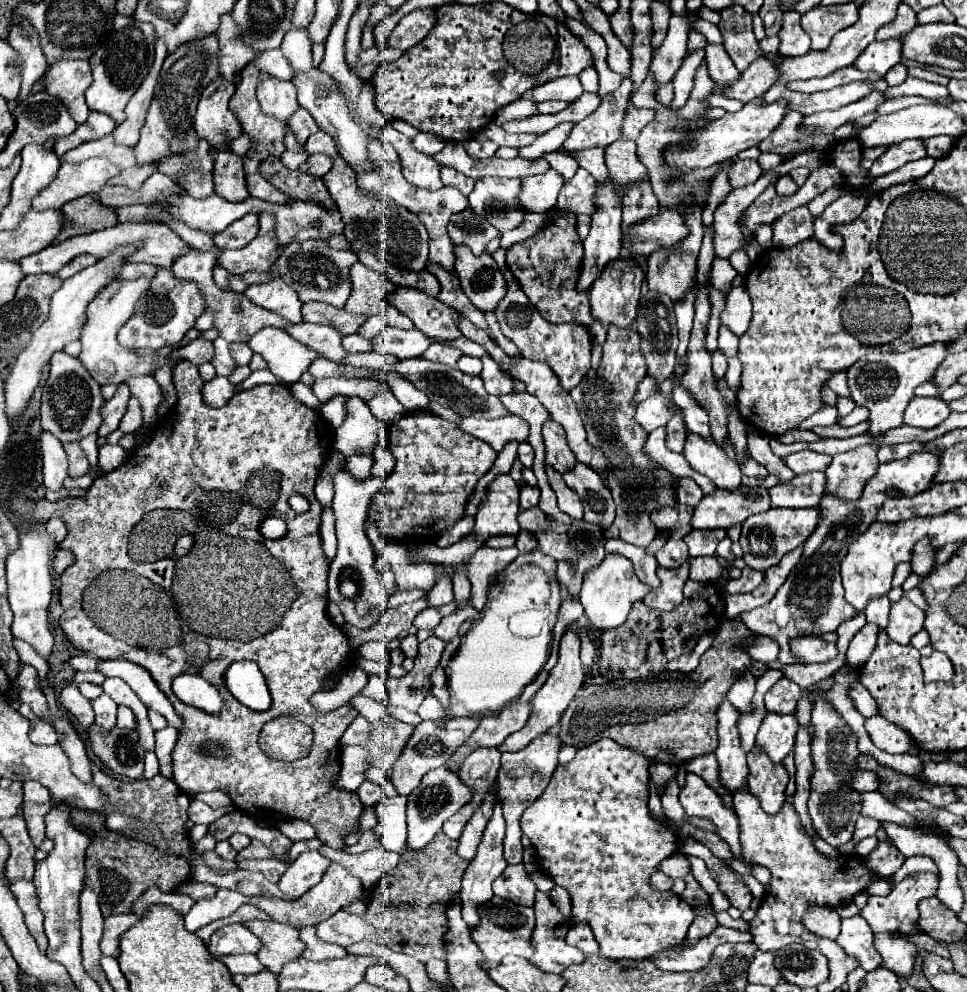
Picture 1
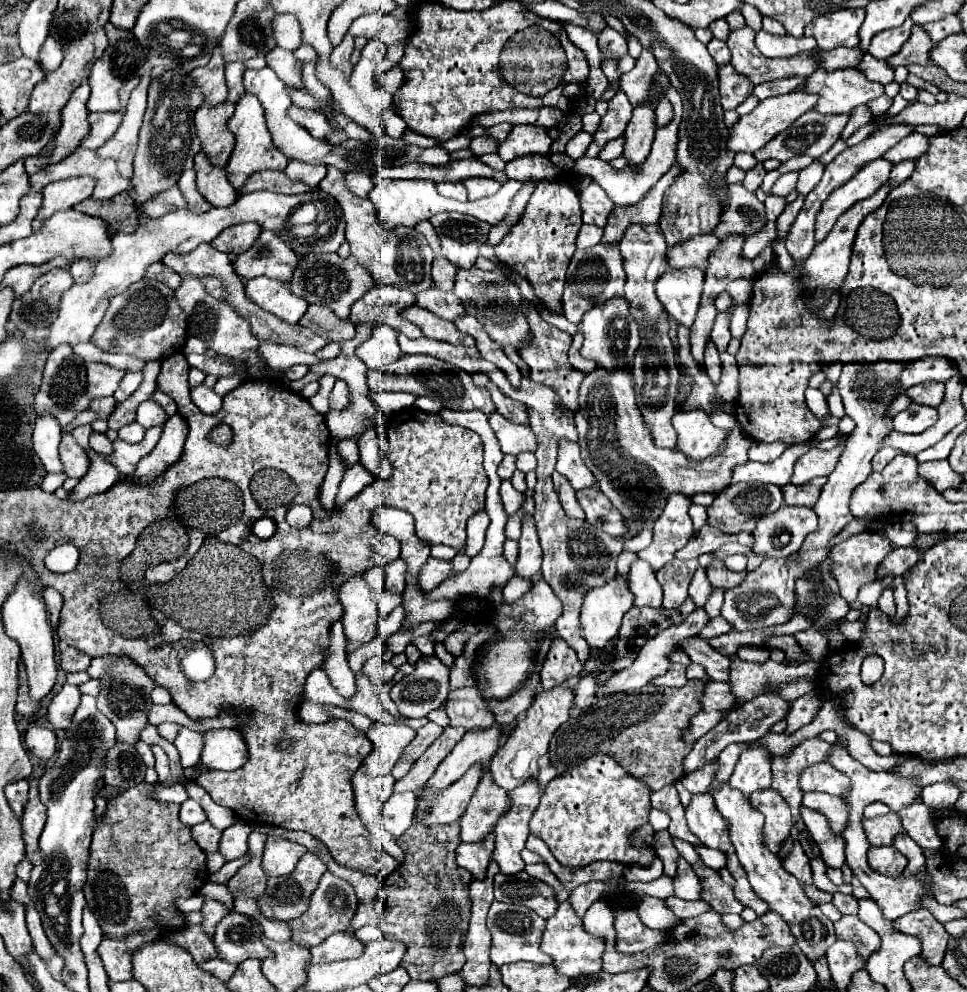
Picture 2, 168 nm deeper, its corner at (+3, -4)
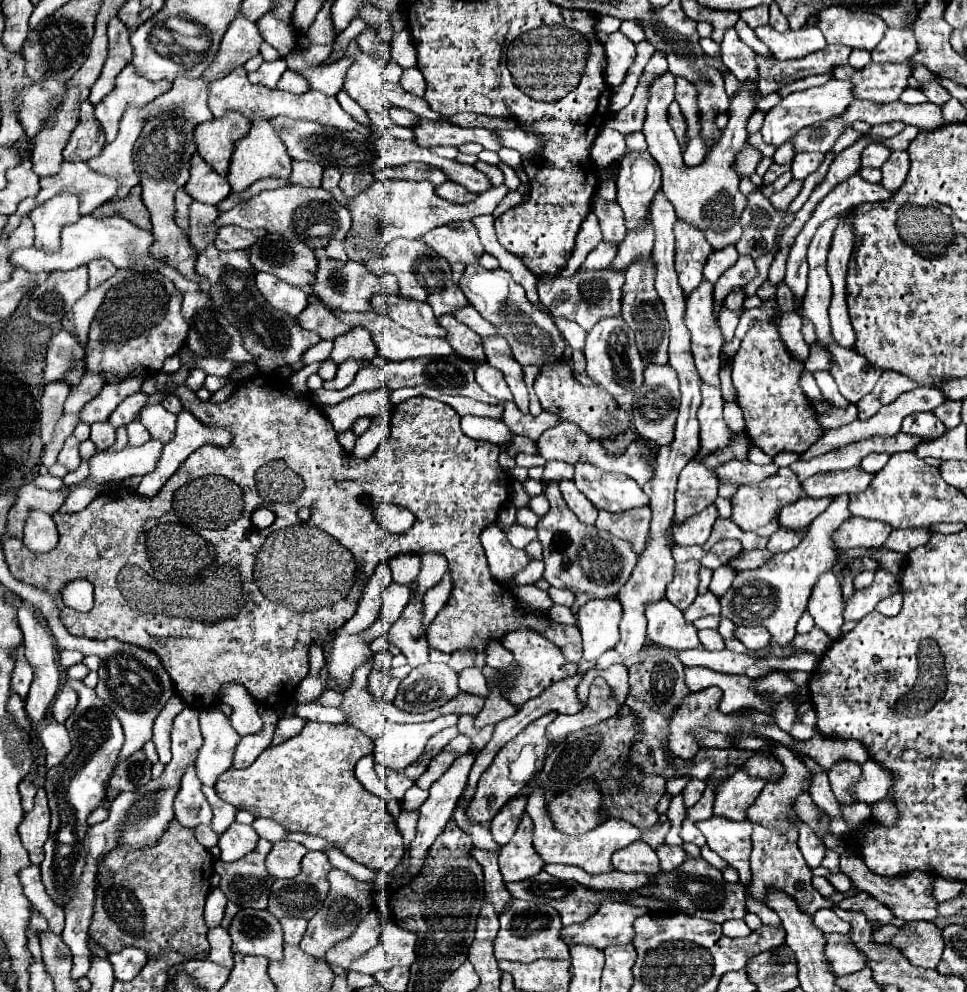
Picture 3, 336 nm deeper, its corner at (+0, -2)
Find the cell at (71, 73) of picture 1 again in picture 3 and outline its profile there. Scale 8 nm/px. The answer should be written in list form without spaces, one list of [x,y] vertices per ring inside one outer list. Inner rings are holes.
[[[87,100],[81,104],[81,120],[71,134],[67,148],[63,150],[65,160],[79,162],[79,160],[89,160],[101,154],[105,146],[105,138],[99,138],[99,134],[101,134],[101,128],[93,114],[93,104]]]

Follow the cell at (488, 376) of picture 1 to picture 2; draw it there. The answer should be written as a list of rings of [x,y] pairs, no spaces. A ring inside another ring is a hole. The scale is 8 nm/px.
[[[494,382],[486,384],[486,388],[488,388],[488,392],[492,394],[492,402],[494,402],[496,410],[498,410],[502,416],[506,416],[506,418],[512,420],[512,422],[526,424],[528,414],[526,414],[526,406],[524,406],[524,404],[518,404],[518,402],[514,402],[512,398],[504,396],[504,394],[498,390],[498,386],[496,386]]]

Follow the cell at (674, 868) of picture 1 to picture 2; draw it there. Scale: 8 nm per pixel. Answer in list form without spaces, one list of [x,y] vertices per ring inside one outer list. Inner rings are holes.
[[[654,858],[650,866],[638,866],[638,864],[628,866],[624,870],[624,876],[628,878],[628,882],[652,882],[662,876],[662,860]]]

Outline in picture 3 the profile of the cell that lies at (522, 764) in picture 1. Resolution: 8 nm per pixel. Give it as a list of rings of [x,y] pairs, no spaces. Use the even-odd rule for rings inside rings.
[[[525,814],[511,842],[503,846],[499,852],[499,868],[505,882],[529,880],[545,868],[543,858],[533,850],[531,836],[533,836],[533,824],[531,818],[527,818]]]

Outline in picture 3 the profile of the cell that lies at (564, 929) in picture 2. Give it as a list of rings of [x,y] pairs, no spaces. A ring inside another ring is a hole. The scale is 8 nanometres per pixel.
[[[603,902],[599,912],[583,924],[573,924],[561,930],[567,944],[595,944],[597,948],[607,948],[611,944],[629,944],[635,936],[633,922],[647,910],[621,904]]]

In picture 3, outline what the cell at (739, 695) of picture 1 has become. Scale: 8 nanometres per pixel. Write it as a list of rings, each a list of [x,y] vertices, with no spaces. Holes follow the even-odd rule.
[[[661,600],[661,602],[647,604],[645,616],[649,620],[649,626],[647,626],[649,640],[675,650],[701,648],[695,626],[689,624],[683,618],[683,612],[677,610],[671,602]]]

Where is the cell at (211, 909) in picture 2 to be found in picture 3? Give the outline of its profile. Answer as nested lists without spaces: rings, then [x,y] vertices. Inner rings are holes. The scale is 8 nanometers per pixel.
[[[215,928],[209,930],[207,934],[211,950],[209,950],[209,960],[217,962],[221,966],[229,966],[229,970],[233,968],[233,952],[231,952],[231,938],[227,934],[225,928]]]

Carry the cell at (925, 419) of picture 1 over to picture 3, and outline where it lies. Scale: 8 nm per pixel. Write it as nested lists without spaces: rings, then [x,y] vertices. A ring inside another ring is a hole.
[[[917,412],[917,414],[909,414],[909,418],[903,420],[903,428],[905,434],[913,434],[913,436],[921,436],[925,440],[935,440],[941,434],[945,434],[945,426],[943,422],[939,422],[939,418],[933,412]]]

